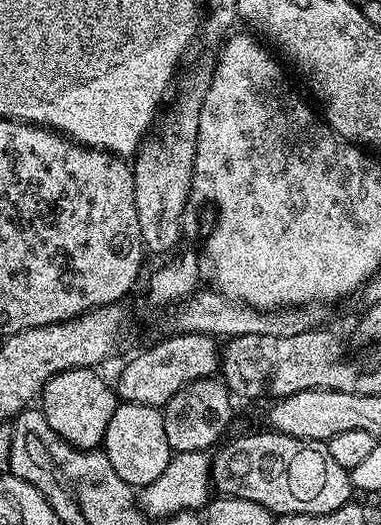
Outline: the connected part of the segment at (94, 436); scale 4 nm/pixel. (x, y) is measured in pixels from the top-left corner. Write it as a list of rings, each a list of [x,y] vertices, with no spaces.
[[[95,368],[66,370],[50,378],[41,395],[41,409],[45,420],[49,420],[49,428],[78,450],[102,447],[105,428],[109,428],[109,420],[113,420],[117,395],[112,383],[106,382],[99,372]]]

